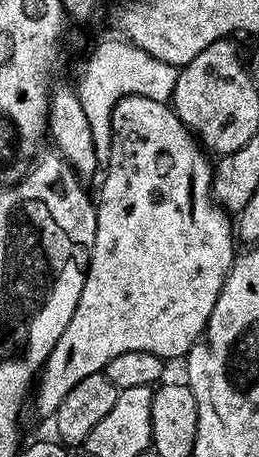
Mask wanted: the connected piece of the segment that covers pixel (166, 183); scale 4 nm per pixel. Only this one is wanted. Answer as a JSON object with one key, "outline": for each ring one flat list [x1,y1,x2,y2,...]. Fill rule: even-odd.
{"outline":[[126,96,113,106,111,115,111,153,109,162,102,173,103,185,97,192,97,207,95,217,97,218,97,230,95,231,95,244,90,248,91,262,87,266,87,277,85,286,81,290,81,298,77,298,77,310,73,310,73,318,69,318,69,326,65,326,65,334,57,338,57,346,53,346,53,354,43,364,43,371,37,377,37,387,33,392,33,404,41,415,47,418,54,417,56,410,65,402,65,394,89,378,89,374,97,374,104,371,117,354,126,352,148,352,154,356,161,357,165,362,171,362,178,358,186,357,192,346,199,341,203,335,205,326,209,322,209,314,213,314,213,306,217,306,217,294,221,294,221,286,229,274,232,264,237,255,236,237,233,235,233,220,224,209,220,208,213,199,211,191,211,178,213,175,213,164,210,164,208,153,202,144,195,139,194,132,188,130,181,122,181,118,175,113,170,103,145,98,144,96]]}

